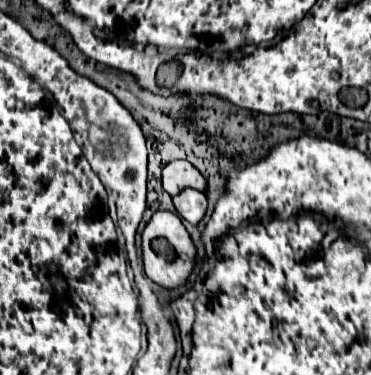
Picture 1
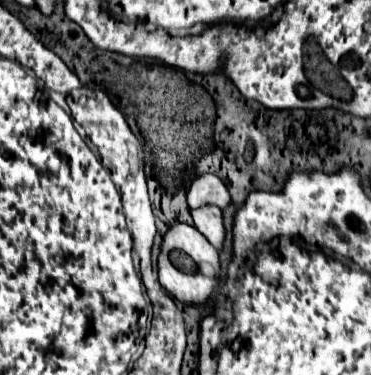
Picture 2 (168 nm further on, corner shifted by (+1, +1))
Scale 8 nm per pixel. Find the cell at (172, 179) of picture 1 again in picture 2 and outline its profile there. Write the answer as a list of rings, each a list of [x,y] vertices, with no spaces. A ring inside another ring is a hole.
[[[204,174],[204,176],[198,176],[190,182],[188,204],[190,204],[190,208],[200,208],[200,206],[206,206],[206,204],[214,204],[220,210],[224,210],[224,208],[230,206],[230,192],[218,176]]]

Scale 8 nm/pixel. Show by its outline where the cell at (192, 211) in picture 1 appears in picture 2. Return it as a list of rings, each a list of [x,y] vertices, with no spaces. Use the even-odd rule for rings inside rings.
[[[198,208],[198,210],[190,210],[196,228],[210,240],[210,244],[216,250],[224,248],[224,238],[226,238],[226,228],[224,228],[224,216],[220,208]]]

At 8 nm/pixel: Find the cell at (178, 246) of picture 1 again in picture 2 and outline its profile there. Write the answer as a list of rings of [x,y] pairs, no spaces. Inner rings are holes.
[[[174,224],[162,242],[162,252],[158,256],[158,274],[160,284],[182,304],[206,304],[222,278],[218,250],[194,226]]]

